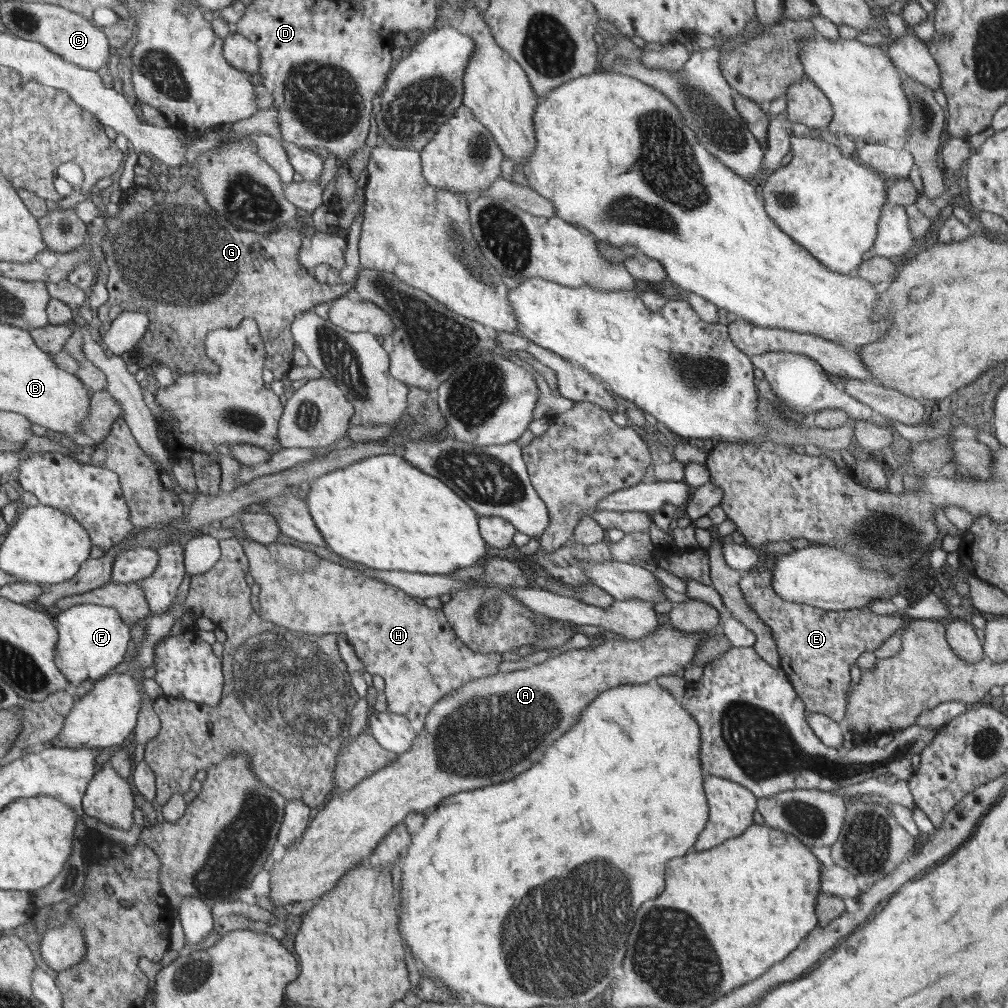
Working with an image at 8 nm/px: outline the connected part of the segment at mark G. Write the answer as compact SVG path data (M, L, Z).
M191 181L190 184L182 186L178 192L154 192L148 188L129 188L128 189L128 212L134 214L124 214L125 193L123 193L120 201L121 211L118 215L109 215L104 211L106 235L103 239L102 254L105 255L104 262L108 264L110 274L108 275L107 289L109 292L109 301L106 301L96 310L96 316L102 322L114 320L120 313L125 310L135 310L136 312L147 313L152 320L150 324L149 334L146 339L139 343L137 351L138 356L155 357L156 362L163 365L169 365L175 374L187 375L191 372L208 373L212 366L209 362L208 348L205 347L205 337L209 332L214 332L216 329L238 327L244 319L254 319L259 326L259 333L264 337L264 342L269 346L268 364L265 368L276 372L276 377L284 378L288 372L292 372L292 368L296 368L296 339L292 334L292 323L299 318L300 313L309 311L312 306L317 306L323 302L345 297L350 288L355 287L354 283L346 282L339 284L320 283L314 277L313 271L299 263L299 251L303 247L306 240L306 228L303 227L303 222L296 225L285 226L283 229L278 229L269 234L260 234L258 232L250 232L236 228L235 225L220 215L208 204L207 196L204 196L204 191L201 190L197 182Z

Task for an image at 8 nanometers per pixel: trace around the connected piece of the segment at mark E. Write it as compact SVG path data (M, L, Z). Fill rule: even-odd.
M765 565L743 573L740 589L744 593L744 598L753 611L771 628L774 640L778 645L781 668L787 673L798 696L804 701L808 713L822 713L832 720L840 722L845 717L847 709L848 699L845 692L851 688L850 668L856 664L856 660L860 658L862 652L874 652L876 648L880 648L887 638L908 623L909 618L894 614L878 615L872 612L868 606L849 611L825 611L812 605L788 602L772 588L772 577L773 570L766 568Z

